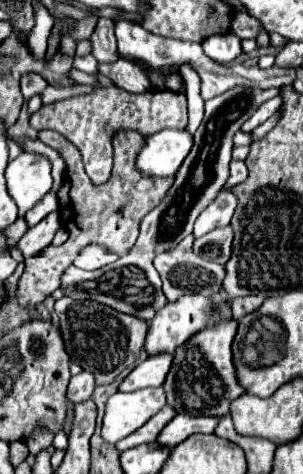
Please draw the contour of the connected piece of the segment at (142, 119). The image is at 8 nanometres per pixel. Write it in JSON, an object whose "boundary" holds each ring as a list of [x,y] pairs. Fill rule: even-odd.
{"boundary":[[[111,86],[111,88],[95,90],[85,96],[73,96],[67,100],[45,104],[31,116],[31,126],[35,130],[45,130],[45,128],[57,130],[67,140],[71,140],[83,156],[83,164],[91,182],[103,184],[111,174],[111,162],[109,162],[109,156],[113,156],[111,136],[123,128],[135,130],[143,136],[151,136],[165,128],[183,130],[187,126],[187,98],[185,94],[171,92],[171,90],[163,90],[163,92],[147,90],[141,94],[131,94],[123,88]]]}

